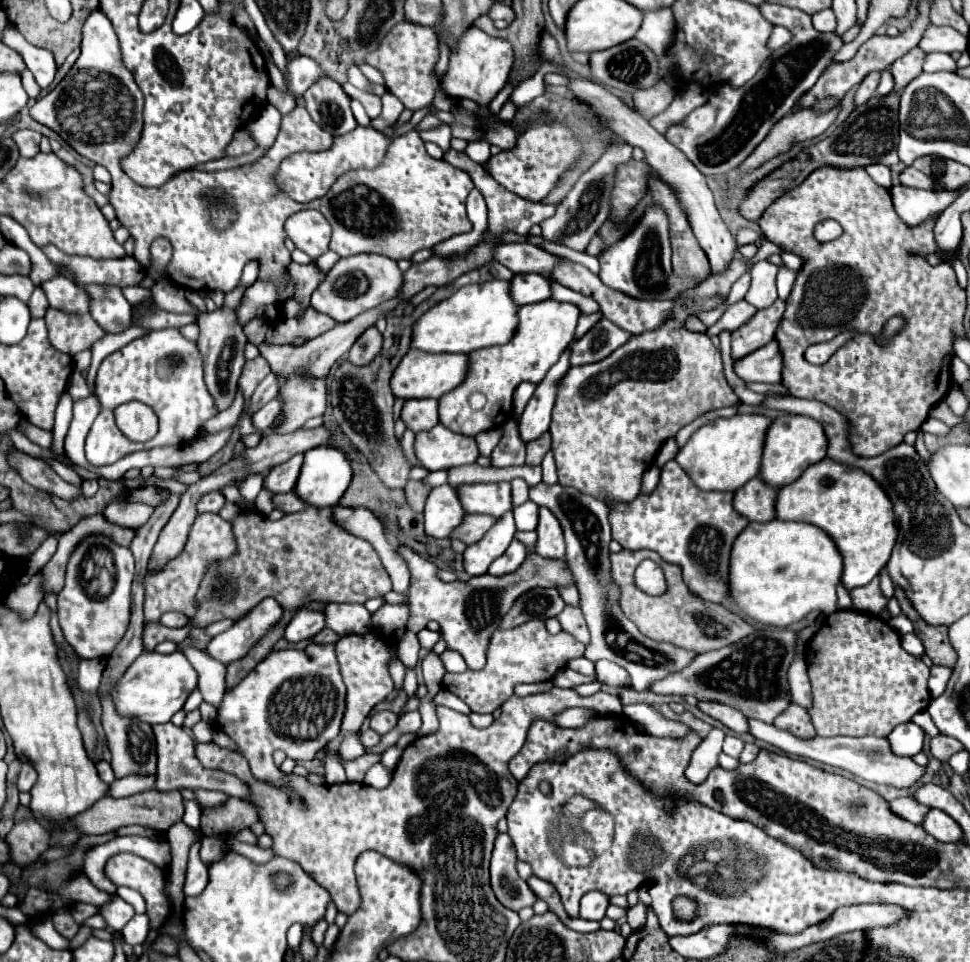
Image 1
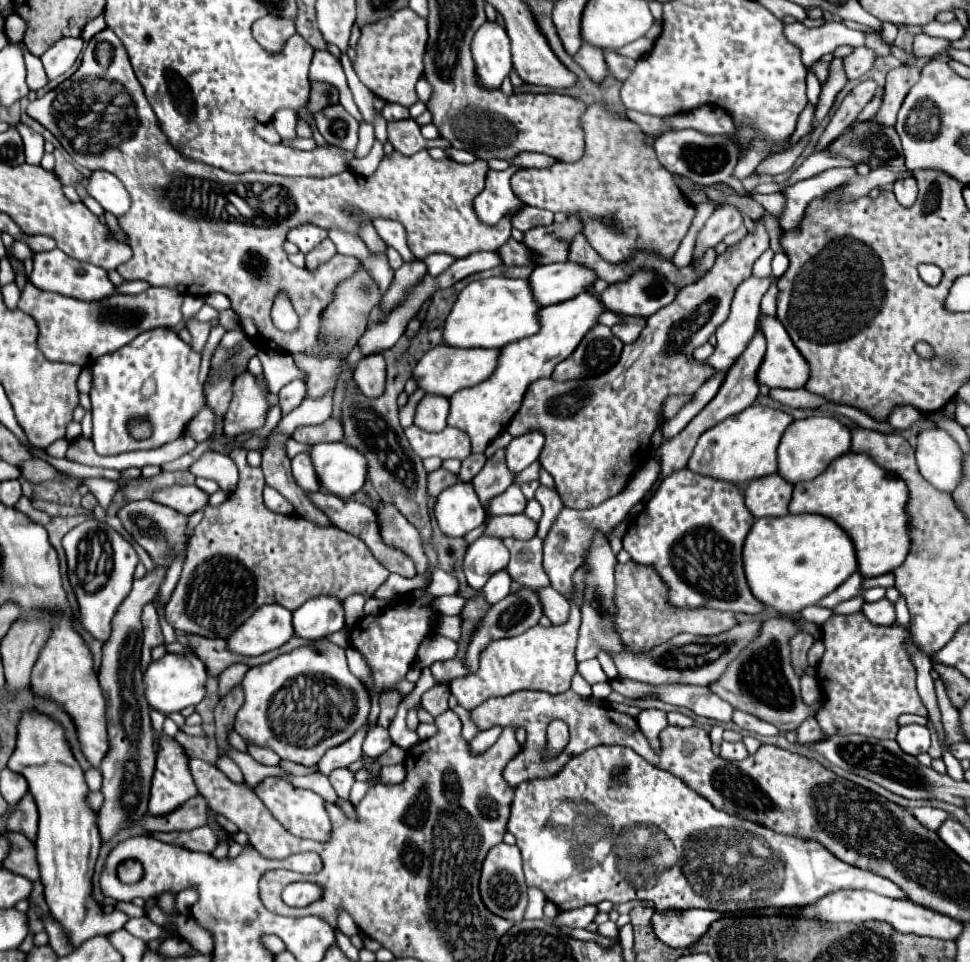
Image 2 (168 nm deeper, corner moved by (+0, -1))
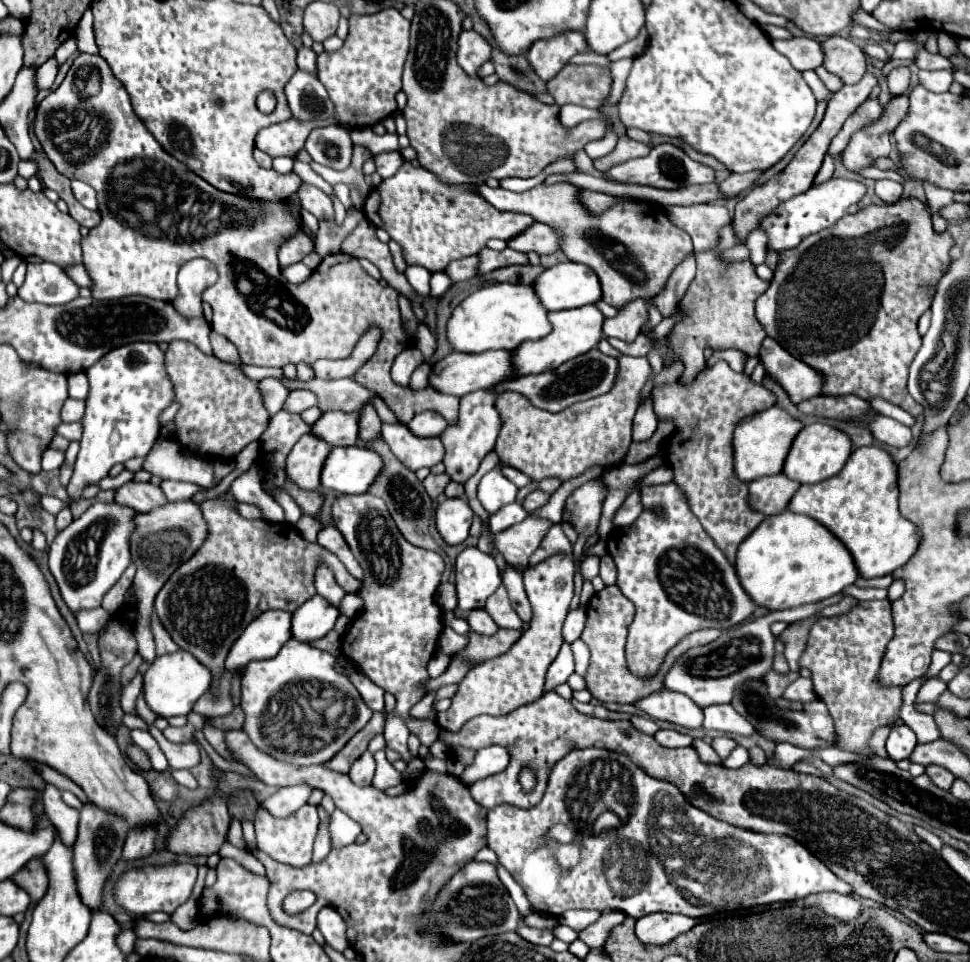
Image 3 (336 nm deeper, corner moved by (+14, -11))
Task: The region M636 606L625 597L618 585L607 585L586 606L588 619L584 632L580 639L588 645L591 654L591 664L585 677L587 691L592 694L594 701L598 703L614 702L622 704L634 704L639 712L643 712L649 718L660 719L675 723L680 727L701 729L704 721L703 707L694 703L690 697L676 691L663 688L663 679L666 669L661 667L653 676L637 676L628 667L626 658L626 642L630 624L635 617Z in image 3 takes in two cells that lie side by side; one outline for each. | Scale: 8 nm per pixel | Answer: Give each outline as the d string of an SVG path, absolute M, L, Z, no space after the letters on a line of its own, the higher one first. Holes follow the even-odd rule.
M607 585L586 606L588 619L580 639L588 645L591 654L591 664L585 677L587 691L598 703L614 702L633 704L649 693L663 688L666 669L661 667L653 676L637 676L628 667L626 658L626 642L630 624L635 617L636 606L625 597L618 585Z
M662 688L645 695L633 704L638 713L643 712L649 718L675 723L689 730L703 727L703 707L683 693Z

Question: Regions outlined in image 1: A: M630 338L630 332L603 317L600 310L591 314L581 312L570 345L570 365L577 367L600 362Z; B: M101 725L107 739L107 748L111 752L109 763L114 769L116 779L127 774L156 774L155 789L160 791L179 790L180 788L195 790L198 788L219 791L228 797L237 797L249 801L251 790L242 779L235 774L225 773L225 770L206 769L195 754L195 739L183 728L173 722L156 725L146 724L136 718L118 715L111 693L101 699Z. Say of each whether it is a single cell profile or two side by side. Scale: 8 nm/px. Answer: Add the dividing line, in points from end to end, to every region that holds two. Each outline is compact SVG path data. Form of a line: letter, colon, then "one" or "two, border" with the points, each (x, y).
A: two, border (602, 316), (585, 334), (573, 341)
B: two, border (152, 725), (156, 752), (155, 773)

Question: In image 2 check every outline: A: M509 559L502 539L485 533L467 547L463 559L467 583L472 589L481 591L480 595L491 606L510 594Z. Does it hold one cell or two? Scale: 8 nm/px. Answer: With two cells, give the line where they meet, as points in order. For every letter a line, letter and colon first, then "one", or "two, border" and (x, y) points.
A: two, border (506, 570), (502, 569), (495, 572), (485, 582), (481, 590)

